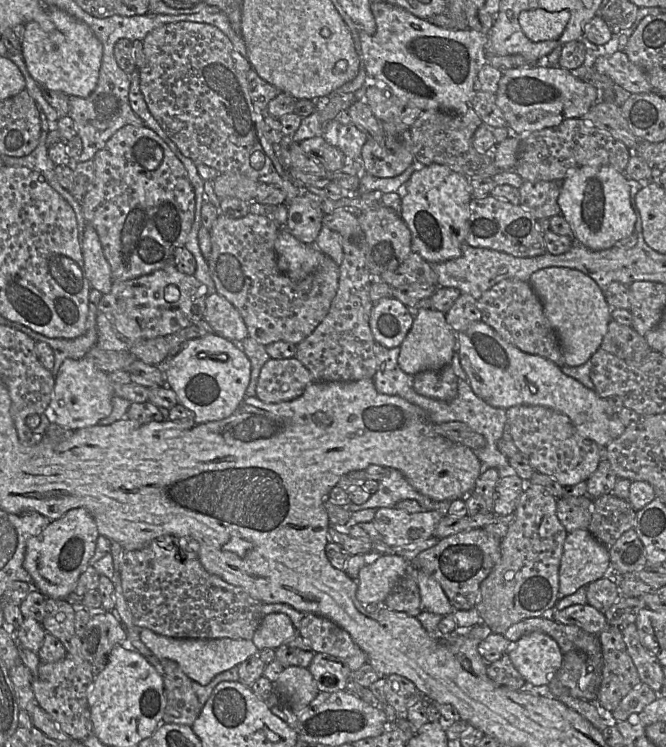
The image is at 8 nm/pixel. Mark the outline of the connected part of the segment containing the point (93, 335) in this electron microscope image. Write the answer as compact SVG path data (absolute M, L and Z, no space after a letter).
M95 288L89 291L89 311L86 321L86 331L77 338L48 338L41 335L42 341L49 344L54 353L54 366L51 370L55 377L60 369L61 364L67 358L81 359L86 356L87 352L95 346L97 342L96 315L97 306L103 294Z

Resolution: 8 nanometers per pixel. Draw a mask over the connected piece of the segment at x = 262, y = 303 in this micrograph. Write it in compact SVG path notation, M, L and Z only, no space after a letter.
M250 212L242 218L219 214L209 231L212 248L206 262L216 292L240 312L247 326L248 337L264 346L280 341L297 345L312 334L328 314L339 282L339 265L326 255L317 270L302 281L295 282L284 274L278 267L275 252L280 228L271 217Z

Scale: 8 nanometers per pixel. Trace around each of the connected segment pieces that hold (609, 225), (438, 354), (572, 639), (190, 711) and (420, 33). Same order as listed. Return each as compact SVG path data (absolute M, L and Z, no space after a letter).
M584 166L571 170L562 182L558 205L561 214L569 223L576 243L590 250L599 251L611 248L623 238L634 233L636 216L630 202L630 185L625 173L610 166Z
M433 308L421 310L400 346L398 365L406 374L415 376L426 370L439 370L450 366L454 352L457 352L456 333L446 322L445 314Z
M550 615L524 619L518 623L511 625L503 635L510 642L516 642L522 636L530 634L532 632L542 632L551 636L558 643L559 648L563 655L572 649L579 649L585 652L587 658L589 659L589 665L591 665L596 672L599 672L599 688L600 688L600 678L602 681L602 671L603 671L603 655L602 655L602 647L600 644L599 635L590 634L575 625L565 625L558 623L554 619L552 619Z
M151 654L147 660L163 679L166 706L162 723L192 726L200 713L200 703L192 688L192 680L170 659Z
M372 2L370 9L375 19L376 32L373 35L364 31L359 33L361 55L367 74L377 82L385 83L395 95L422 111L434 109L466 113L477 91L479 70L487 63L487 35L472 29L444 29L389 3Z

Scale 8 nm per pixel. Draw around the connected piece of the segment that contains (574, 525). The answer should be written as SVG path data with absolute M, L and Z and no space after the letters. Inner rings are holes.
M588 495L557 498L557 517L566 531L588 529L593 499Z

